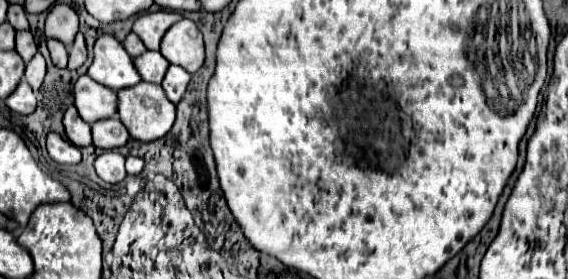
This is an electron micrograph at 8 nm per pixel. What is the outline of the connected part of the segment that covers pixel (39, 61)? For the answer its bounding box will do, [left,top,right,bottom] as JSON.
[25,53,45,91]

